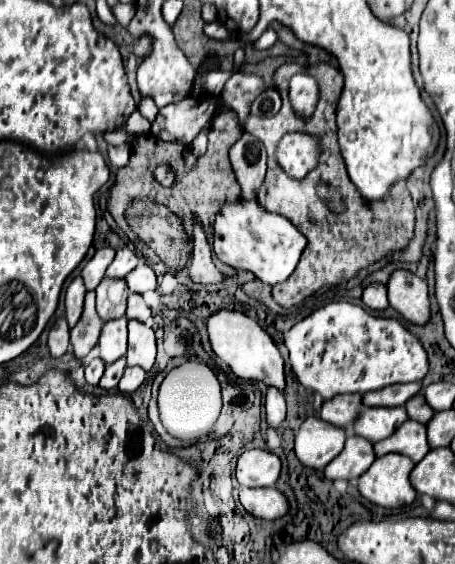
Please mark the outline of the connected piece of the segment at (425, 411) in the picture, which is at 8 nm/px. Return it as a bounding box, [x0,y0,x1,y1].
[405,392,433,424]

